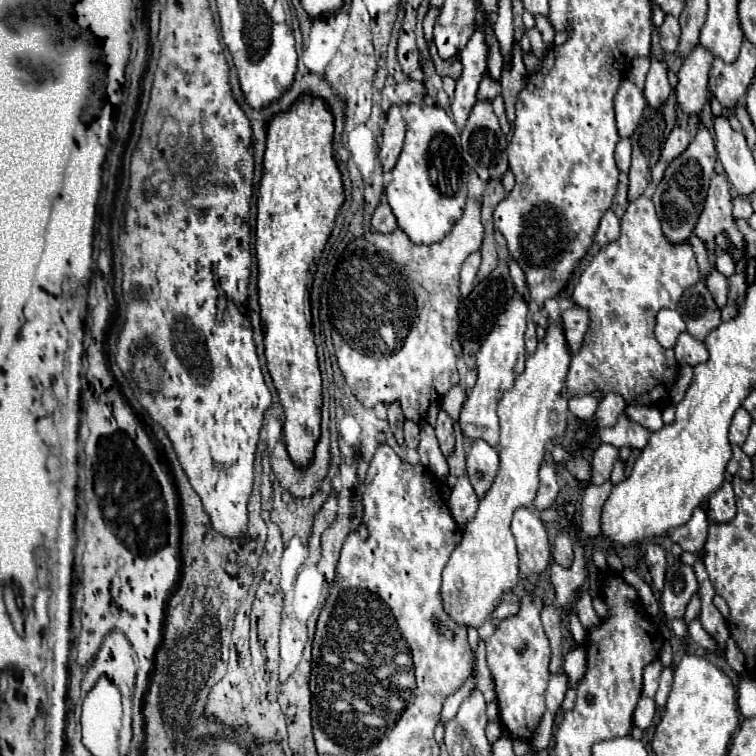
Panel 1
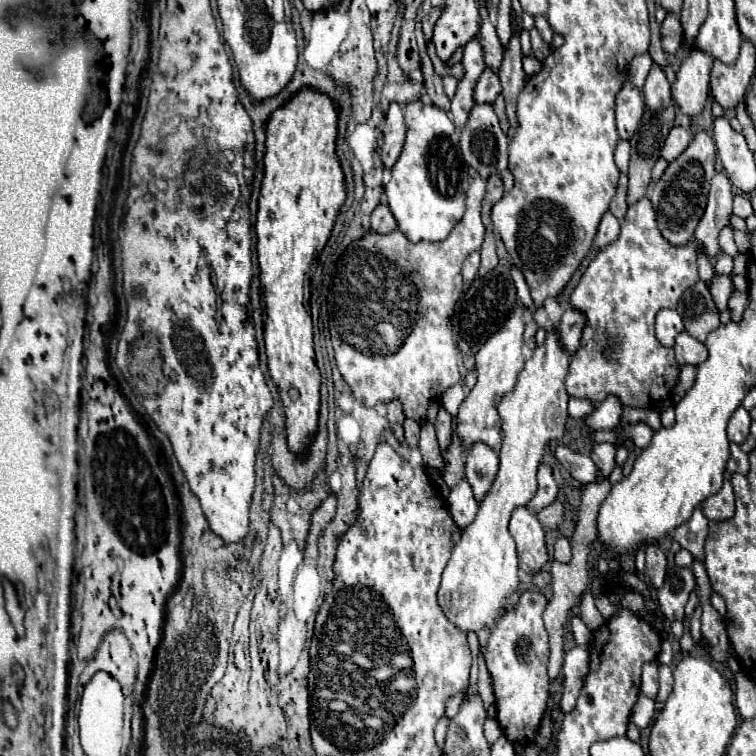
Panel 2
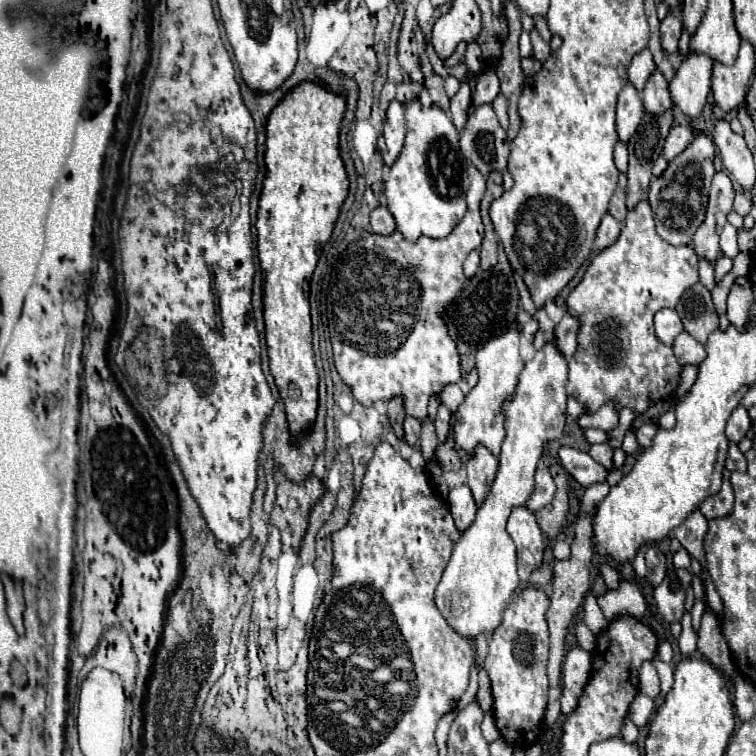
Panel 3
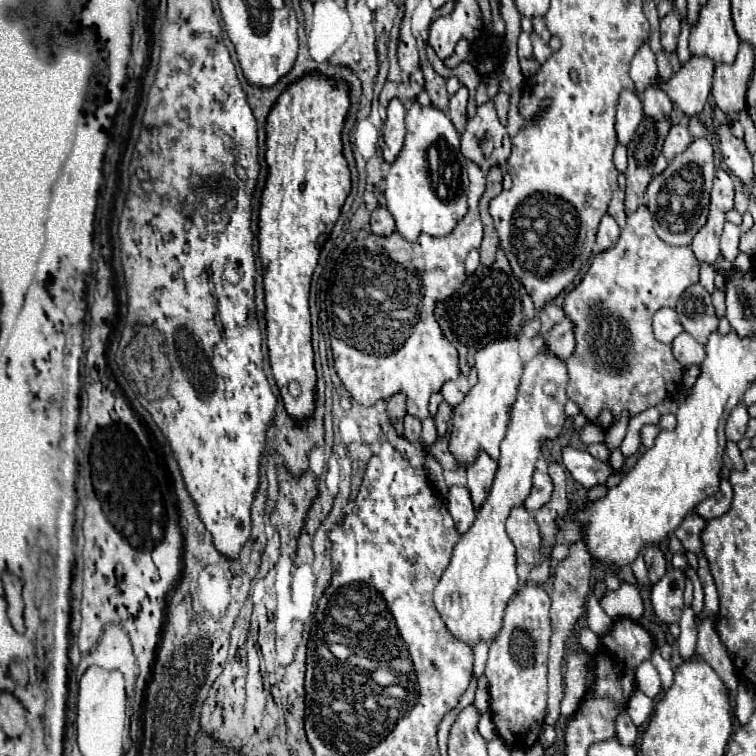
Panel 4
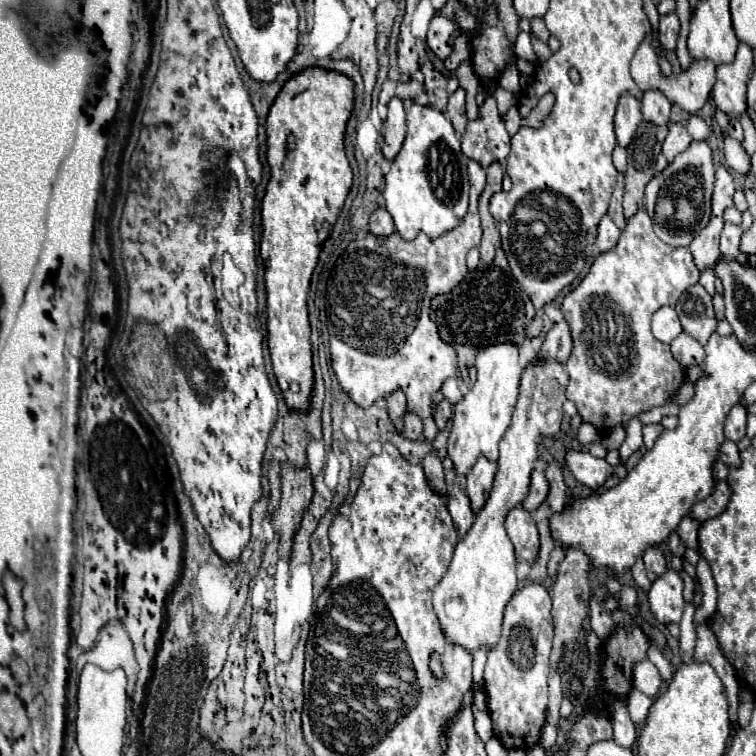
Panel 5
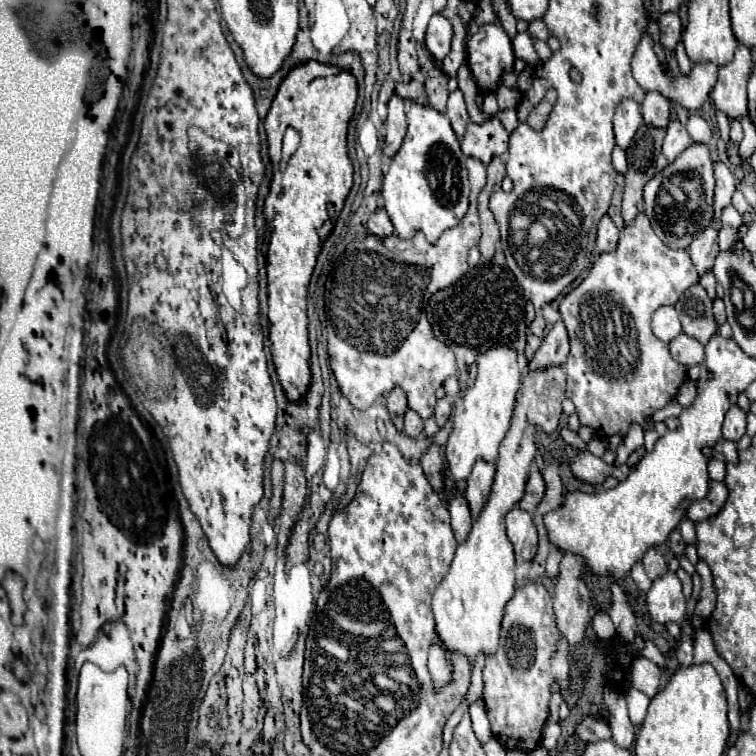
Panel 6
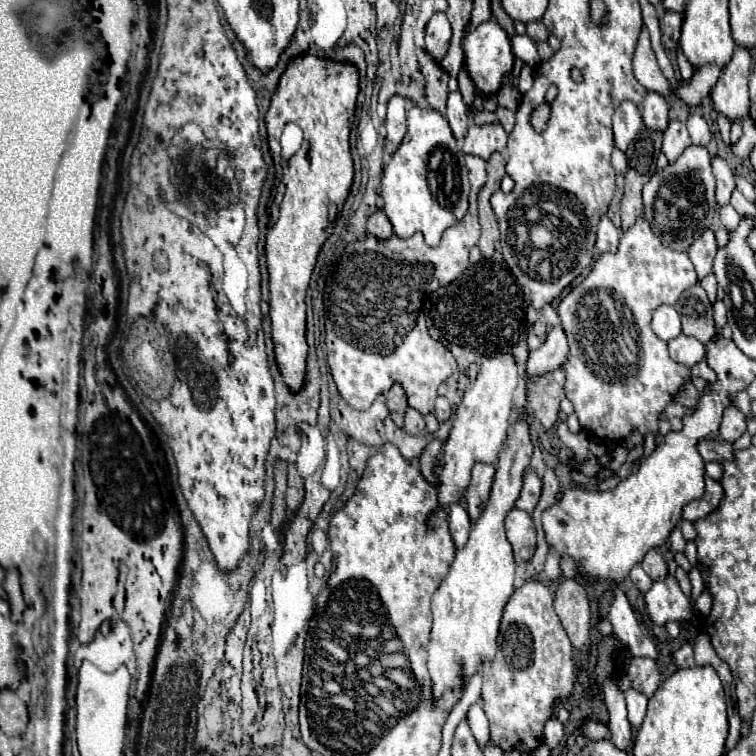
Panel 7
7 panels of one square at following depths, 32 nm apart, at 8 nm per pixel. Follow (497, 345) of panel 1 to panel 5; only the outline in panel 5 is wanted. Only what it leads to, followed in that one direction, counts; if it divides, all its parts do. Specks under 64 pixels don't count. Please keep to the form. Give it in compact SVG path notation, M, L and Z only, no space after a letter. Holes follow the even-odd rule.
M498 344L480 350L476 356L476 368L478 368L476 384L454 406L452 432L446 448L448 458L452 460L454 472L458 476L466 476L480 456L486 456L492 462L498 460L498 444L510 426L512 410L516 406L518 396L518 382L522 374L518 362L518 348L512 344Z

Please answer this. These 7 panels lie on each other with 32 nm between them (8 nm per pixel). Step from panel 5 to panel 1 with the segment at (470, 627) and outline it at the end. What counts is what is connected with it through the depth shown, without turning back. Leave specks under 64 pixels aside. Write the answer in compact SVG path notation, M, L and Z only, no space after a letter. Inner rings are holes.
M550 322L546 328L546 336L538 342L536 352L526 360L526 370L518 374L514 388L504 392L498 404L498 418L500 418L500 468L492 488L480 500L476 518L468 522L462 530L462 540L454 548L444 572L442 572L442 604L446 614L464 628L480 628L484 622L492 620L494 608L502 602L504 594L512 592L518 584L518 554L516 542L510 532L512 512L520 506L530 506L538 492L538 468L544 458L544 446L548 440L554 440L564 434L566 420L568 420L568 392L566 392L566 374L570 366L572 354L568 352L568 344L564 340L564 332L560 322Z

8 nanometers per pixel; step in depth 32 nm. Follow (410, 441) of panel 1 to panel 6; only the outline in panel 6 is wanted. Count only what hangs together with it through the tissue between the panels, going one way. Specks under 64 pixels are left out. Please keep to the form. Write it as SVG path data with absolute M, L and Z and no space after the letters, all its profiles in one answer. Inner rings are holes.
M408 410L406 412L406 416L404 416L404 432L408 436L412 436L412 438L424 434L424 422L418 416L418 412L414 412L414 410Z

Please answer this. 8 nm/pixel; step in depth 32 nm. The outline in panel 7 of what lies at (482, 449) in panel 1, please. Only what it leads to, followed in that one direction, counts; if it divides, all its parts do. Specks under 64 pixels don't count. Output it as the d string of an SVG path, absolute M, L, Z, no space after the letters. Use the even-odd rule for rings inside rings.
M476 464L472 468L472 480L470 480L468 496L466 496L466 510L468 510L472 524L478 520L480 512L484 510L484 506L488 502L492 480L494 480L494 466L492 464Z

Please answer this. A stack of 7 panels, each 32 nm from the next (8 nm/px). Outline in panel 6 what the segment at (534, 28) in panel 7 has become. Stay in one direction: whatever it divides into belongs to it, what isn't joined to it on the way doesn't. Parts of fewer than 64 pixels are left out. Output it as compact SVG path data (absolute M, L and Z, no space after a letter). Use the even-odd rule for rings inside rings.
M534 20L534 22L530 22L528 24L528 34L532 36L532 38L538 38L538 40L548 40L548 36L550 36L550 32L548 32L548 28L544 26L544 22L542 20Z

